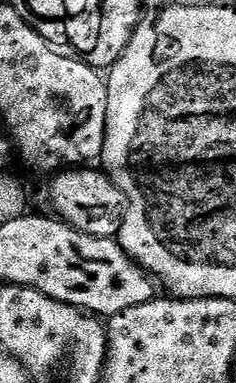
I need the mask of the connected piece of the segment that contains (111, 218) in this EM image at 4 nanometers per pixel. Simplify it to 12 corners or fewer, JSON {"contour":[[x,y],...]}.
{"contour":[[102,169],[50,179],[54,217],[118,239],[123,193]]}

